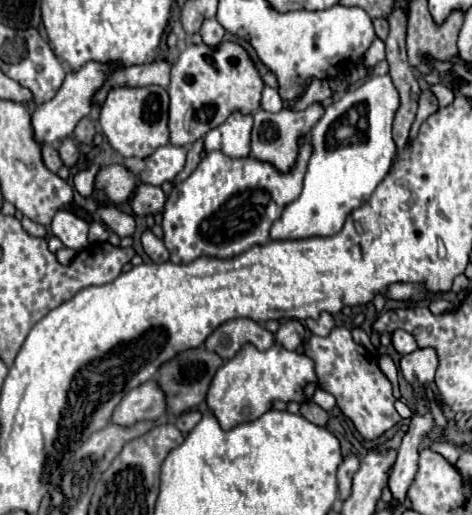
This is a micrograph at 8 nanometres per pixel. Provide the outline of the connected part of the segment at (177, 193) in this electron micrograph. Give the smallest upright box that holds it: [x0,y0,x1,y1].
[161,138,309,264]

